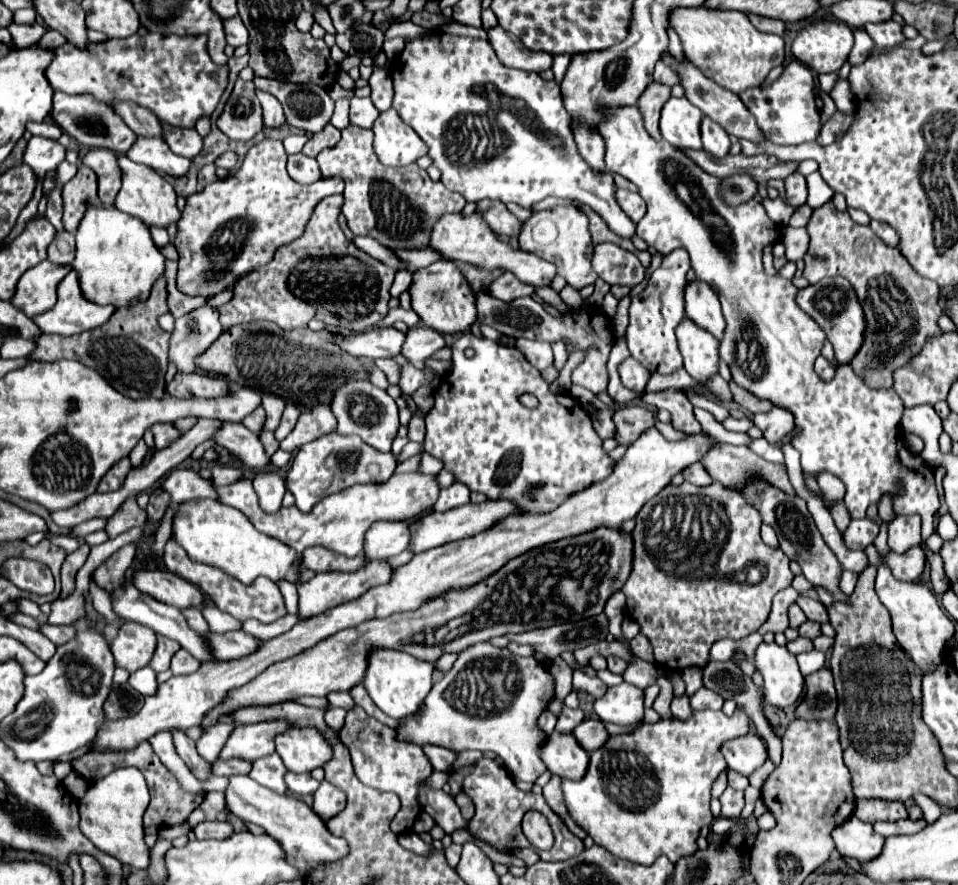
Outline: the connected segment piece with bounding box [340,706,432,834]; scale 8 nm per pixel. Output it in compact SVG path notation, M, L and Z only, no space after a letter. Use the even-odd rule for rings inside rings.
M358 706L348 712L344 728L340 732L340 740L350 750L356 776L362 784L398 794L402 806L398 810L398 816L394 816L392 820L392 832L410 832L416 816L420 814L420 804L416 802L420 782L424 782L424 778L432 774L432 764L424 756L422 748L410 742L398 742L394 728L380 724L376 718L370 718L364 710L358 710Z

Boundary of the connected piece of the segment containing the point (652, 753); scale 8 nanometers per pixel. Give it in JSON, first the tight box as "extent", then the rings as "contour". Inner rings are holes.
{"extent":[562,708,750,864],"contour":[[[736,708],[736,712],[732,716],[726,716],[724,712],[712,712],[712,710],[694,711],[692,716],[688,720],[678,720],[678,718],[670,718],[670,720],[658,720],[654,724],[646,724],[642,722],[636,730],[632,730],[630,734],[618,734],[618,736],[610,736],[608,742],[600,748],[600,750],[594,750],[590,752],[590,762],[588,762],[588,770],[584,774],[582,780],[568,780],[568,778],[562,778],[562,790],[564,790],[564,804],[568,806],[568,814],[572,816],[572,820],[586,830],[586,834],[594,840],[596,846],[608,850],[612,856],[616,858],[622,858],[622,860],[630,860],[630,862],[636,862],[636,864],[652,864],[658,856],[666,854],[670,858],[670,862],[676,862],[678,858],[682,856],[688,856],[688,854],[694,854],[698,850],[696,846],[696,838],[698,838],[698,832],[702,826],[706,824],[712,824],[712,812],[710,812],[710,788],[712,788],[712,782],[718,778],[720,772],[726,770],[726,760],[724,756],[720,754],[720,744],[726,742],[726,740],[732,740],[732,738],[738,738],[738,736],[744,736],[748,734],[750,730],[750,719],[744,710]]]}

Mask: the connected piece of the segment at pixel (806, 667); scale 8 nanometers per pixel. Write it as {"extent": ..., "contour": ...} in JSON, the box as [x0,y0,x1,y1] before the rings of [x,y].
{"extent":[796,650,824,676],"contour":[[[818,650],[802,652],[796,656],[796,660],[798,660],[802,676],[808,676],[808,674],[812,674],[824,666],[824,652],[818,652]]]}

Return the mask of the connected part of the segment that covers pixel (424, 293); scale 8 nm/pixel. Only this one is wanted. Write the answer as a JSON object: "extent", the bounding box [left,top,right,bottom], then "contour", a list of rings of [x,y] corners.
{"extent":[408,260,476,336],"contour":[[[438,260],[424,270],[416,270],[412,274],[412,284],[408,292],[412,298],[412,308],[420,316],[420,320],[440,334],[454,336],[470,330],[476,322],[476,296],[454,262]]]}

